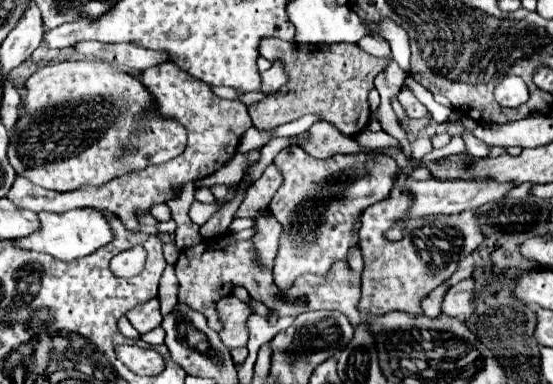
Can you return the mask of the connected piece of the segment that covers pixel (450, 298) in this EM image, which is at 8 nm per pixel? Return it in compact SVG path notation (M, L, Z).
M465 279L457 285L453 285L449 289L449 293L445 295L443 301L443 313L449 317L469 317L475 311L475 281L473 279Z

